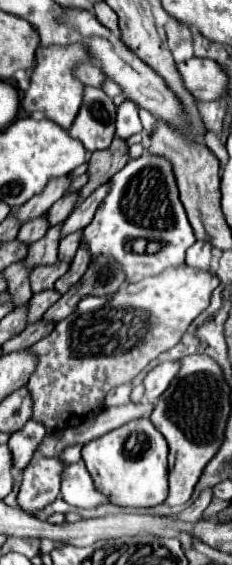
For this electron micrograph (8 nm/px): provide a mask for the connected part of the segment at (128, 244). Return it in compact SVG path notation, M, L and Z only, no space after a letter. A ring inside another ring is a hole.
M144 153L142 157L128 161L126 167L122 167L110 179L110 191L98 207L92 223L82 231L80 239L80 243L88 247L92 259L100 255L112 257L126 273L126 283L136 283L146 277L158 275L164 269L184 265L186 249L194 245L194 241L196 237L192 225L188 223L186 211L178 199L178 187L170 163L164 157L150 153ZM138 237L144 237L148 241L158 241L162 237L164 241L160 243L164 247L154 255L138 255L132 251L132 241Z

